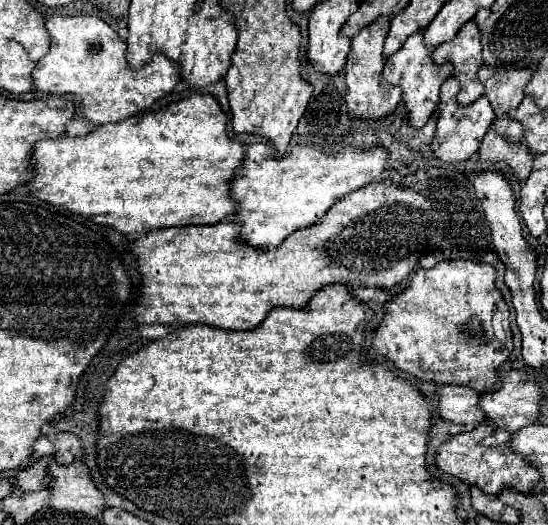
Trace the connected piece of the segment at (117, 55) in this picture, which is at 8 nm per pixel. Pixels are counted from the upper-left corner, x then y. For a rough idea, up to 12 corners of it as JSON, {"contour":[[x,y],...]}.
{"contour":[[48,16],[34,88],[74,94],[92,124],[150,108],[182,80],[140,70],[98,16]]}

